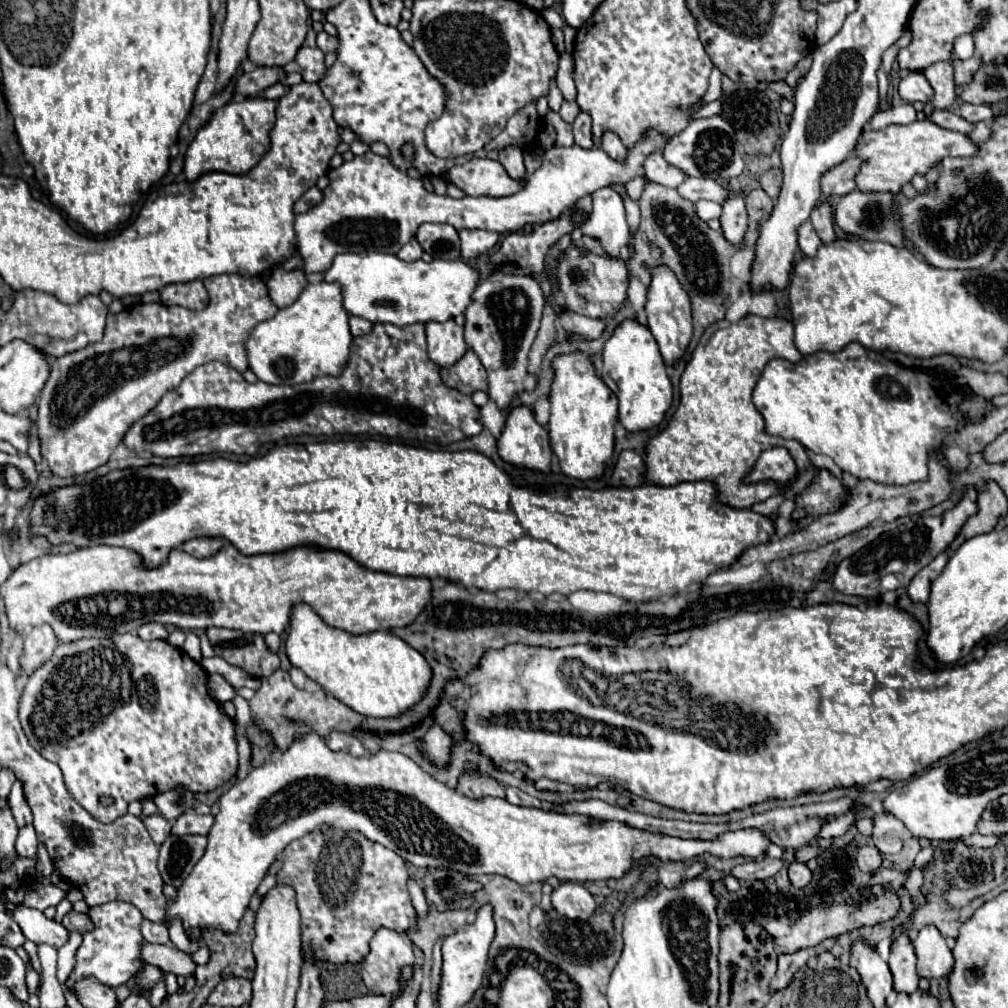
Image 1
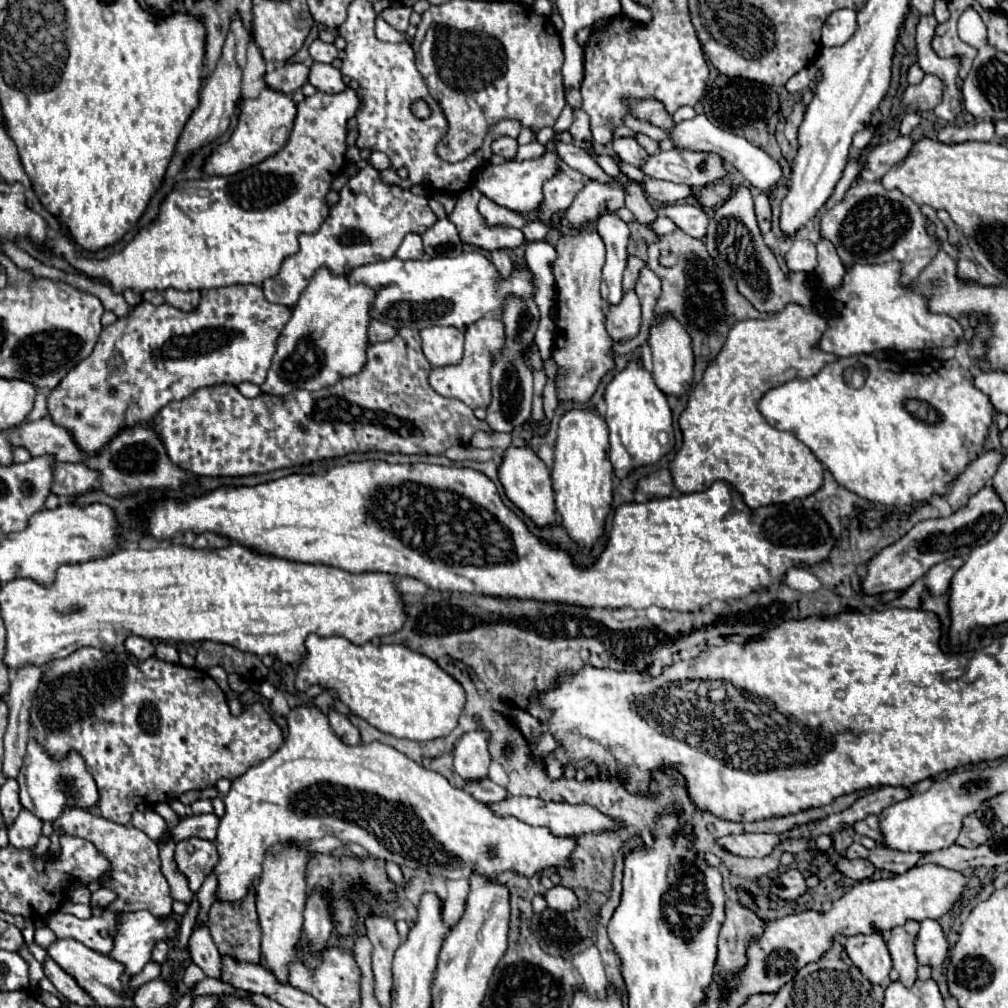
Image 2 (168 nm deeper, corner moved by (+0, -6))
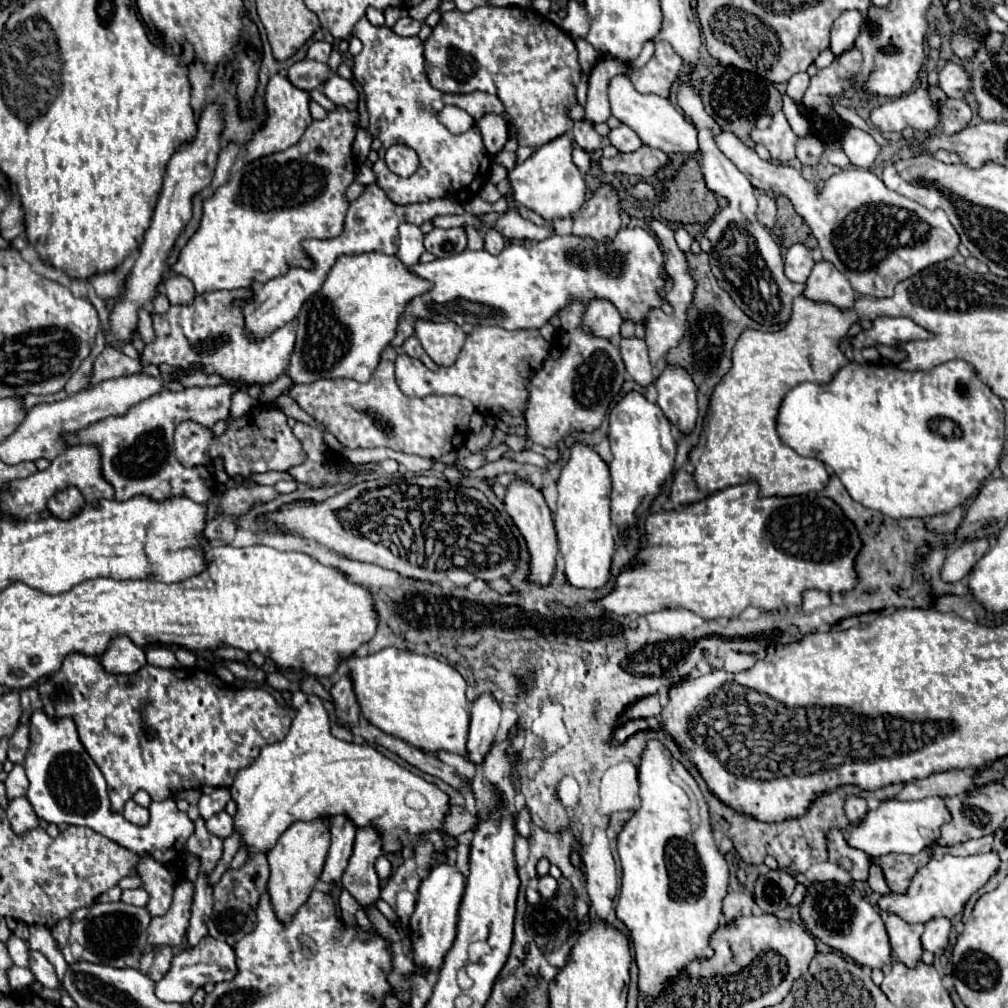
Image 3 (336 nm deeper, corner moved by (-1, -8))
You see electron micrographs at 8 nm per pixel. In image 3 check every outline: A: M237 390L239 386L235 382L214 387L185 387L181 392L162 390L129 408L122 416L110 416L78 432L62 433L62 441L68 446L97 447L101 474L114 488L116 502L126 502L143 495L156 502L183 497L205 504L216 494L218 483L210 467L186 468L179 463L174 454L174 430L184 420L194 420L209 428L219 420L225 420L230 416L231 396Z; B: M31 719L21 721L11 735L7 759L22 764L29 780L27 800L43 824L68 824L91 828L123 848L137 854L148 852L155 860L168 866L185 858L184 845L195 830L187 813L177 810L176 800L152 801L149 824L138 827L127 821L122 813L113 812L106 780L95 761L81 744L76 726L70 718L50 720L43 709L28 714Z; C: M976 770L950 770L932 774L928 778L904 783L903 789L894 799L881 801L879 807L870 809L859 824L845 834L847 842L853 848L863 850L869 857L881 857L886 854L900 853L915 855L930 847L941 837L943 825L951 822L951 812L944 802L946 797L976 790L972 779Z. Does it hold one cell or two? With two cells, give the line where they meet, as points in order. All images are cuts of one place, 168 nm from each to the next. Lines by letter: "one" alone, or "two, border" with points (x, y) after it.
A: one
B: two, border (27, 721), (29, 746), (23, 765)
C: two, border (894, 799), (916, 800), (932, 795), (939, 795), (943, 799)

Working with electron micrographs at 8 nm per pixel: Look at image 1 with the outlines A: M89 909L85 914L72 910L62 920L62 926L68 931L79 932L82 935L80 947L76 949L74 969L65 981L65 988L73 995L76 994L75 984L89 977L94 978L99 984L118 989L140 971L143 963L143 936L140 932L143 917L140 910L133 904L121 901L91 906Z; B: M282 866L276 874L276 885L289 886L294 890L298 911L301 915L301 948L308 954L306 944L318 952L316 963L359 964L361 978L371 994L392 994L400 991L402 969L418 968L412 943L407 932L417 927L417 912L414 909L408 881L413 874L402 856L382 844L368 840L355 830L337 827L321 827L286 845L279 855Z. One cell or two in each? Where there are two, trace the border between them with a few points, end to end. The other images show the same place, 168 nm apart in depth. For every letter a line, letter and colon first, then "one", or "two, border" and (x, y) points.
A: two, border (86, 913), (92, 928), (81, 933)
B: two, border (406, 935), (388, 927), (380, 927), (371, 937), (370, 949), (361, 964)

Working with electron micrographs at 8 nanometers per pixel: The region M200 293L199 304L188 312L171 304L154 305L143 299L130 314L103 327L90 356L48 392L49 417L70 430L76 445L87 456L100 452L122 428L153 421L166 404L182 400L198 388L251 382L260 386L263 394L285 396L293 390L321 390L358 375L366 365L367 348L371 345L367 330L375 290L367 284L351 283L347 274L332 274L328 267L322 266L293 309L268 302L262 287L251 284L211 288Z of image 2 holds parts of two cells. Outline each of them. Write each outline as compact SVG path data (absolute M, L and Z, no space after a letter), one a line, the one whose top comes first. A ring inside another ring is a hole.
M325 266L318 269L283 327L261 392L285 396L299 389L318 391L358 375L366 365L367 348L371 345L367 330L374 301L375 290L371 286L353 284L347 274L332 274Z
M251 284L211 288L200 293L199 304L188 312L171 304L154 305L143 299L130 314L103 327L90 356L72 368L57 388L48 392L49 417L70 430L76 445L87 456L100 452L122 428L153 421L166 404L182 400L198 388L241 382L262 386L266 381L278 339L293 309L268 302L262 287Z

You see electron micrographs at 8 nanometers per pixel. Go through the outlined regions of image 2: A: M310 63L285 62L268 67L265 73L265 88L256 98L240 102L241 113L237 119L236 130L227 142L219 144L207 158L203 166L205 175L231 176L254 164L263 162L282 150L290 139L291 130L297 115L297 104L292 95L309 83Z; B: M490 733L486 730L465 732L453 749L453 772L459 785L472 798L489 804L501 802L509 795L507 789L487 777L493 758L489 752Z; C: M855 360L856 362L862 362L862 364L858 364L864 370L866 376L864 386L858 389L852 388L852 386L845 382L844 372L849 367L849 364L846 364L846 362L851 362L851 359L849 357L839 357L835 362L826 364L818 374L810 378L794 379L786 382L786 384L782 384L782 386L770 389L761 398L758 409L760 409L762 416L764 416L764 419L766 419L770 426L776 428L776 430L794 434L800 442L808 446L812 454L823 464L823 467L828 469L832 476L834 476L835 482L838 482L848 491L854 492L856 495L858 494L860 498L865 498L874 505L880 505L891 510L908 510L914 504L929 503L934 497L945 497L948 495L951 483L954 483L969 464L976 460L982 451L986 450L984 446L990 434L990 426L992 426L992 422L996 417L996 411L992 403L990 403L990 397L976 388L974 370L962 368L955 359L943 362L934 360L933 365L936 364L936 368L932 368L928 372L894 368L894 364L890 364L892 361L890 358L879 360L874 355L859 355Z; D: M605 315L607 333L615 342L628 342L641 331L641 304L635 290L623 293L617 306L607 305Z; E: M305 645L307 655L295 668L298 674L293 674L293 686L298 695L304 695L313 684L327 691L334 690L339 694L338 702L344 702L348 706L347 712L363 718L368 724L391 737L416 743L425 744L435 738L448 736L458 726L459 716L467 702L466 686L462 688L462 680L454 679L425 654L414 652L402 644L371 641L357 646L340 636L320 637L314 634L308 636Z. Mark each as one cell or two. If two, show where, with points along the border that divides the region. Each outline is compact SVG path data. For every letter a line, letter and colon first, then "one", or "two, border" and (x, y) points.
A: two, border (266, 85), (279, 90), (291, 95)
B: two, border (487, 777), (481, 777), (476, 780), (460, 779)
C: one
D: one
E: one

